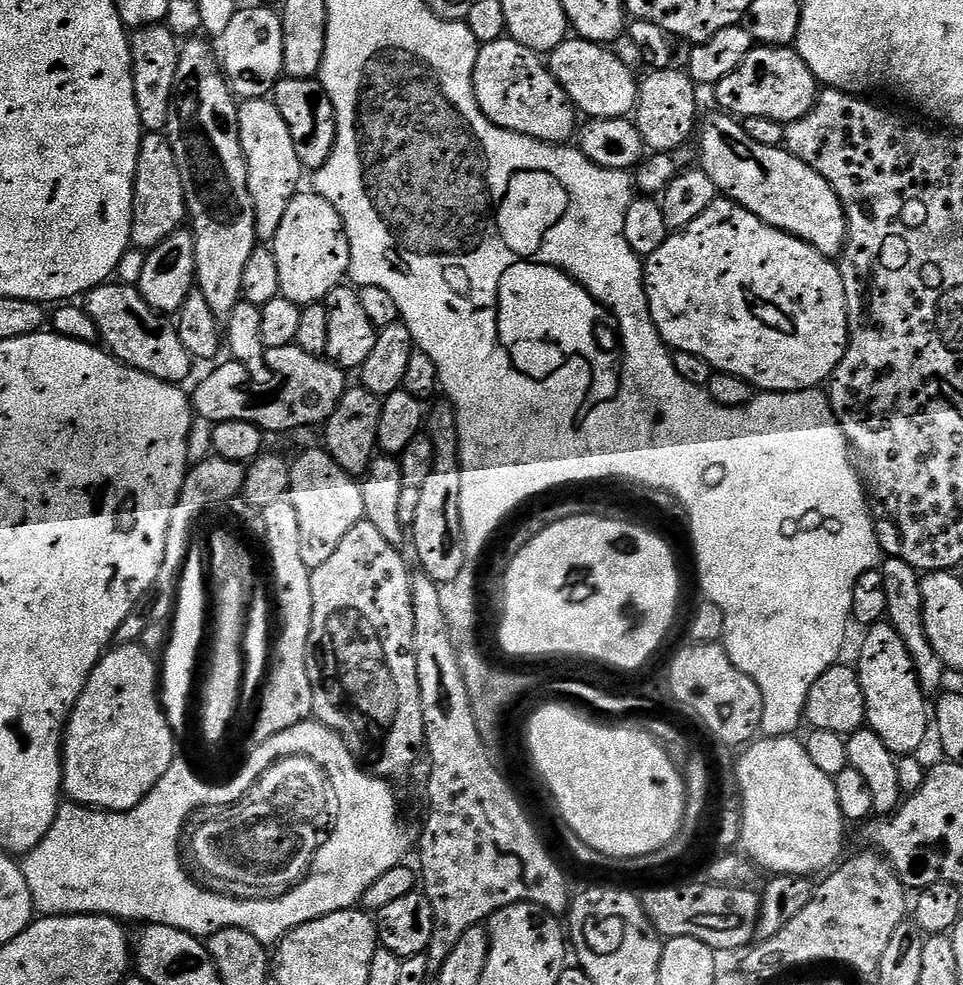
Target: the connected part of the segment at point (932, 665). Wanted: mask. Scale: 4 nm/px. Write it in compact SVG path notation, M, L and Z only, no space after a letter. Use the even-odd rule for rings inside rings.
M887 557L880 566L883 576L883 590L886 595L885 617L893 630L902 638L903 645L906 646L908 656L915 667L916 680L920 689L926 696L937 695L943 689L946 669L941 659L934 654L933 647L930 646L926 638L924 619L922 610L924 603L921 598L921 577L919 571L902 559Z

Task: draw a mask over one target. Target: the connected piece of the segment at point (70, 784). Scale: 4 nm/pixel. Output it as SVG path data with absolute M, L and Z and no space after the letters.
M133 642L105 651L94 666L62 733L62 792L71 803L82 804L86 808L99 808L102 812L129 812L138 806L138 802L142 802L142 798L146 798L146 794L150 794L150 790L154 790L158 778L162 778L162 774L166 774L166 770L170 770L170 766L177 760L177 737L168 724L168 717L158 695L156 664L152 659L139 643Z

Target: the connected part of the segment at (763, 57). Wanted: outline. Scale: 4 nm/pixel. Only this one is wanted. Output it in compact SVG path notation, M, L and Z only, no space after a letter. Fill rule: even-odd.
M756 46L726 78L714 85L716 100L725 113L736 118L757 116L790 125L812 109L818 95L816 76L792 46Z

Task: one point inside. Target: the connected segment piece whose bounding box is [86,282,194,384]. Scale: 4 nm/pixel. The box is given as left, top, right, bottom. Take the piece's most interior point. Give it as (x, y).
(129, 328)

